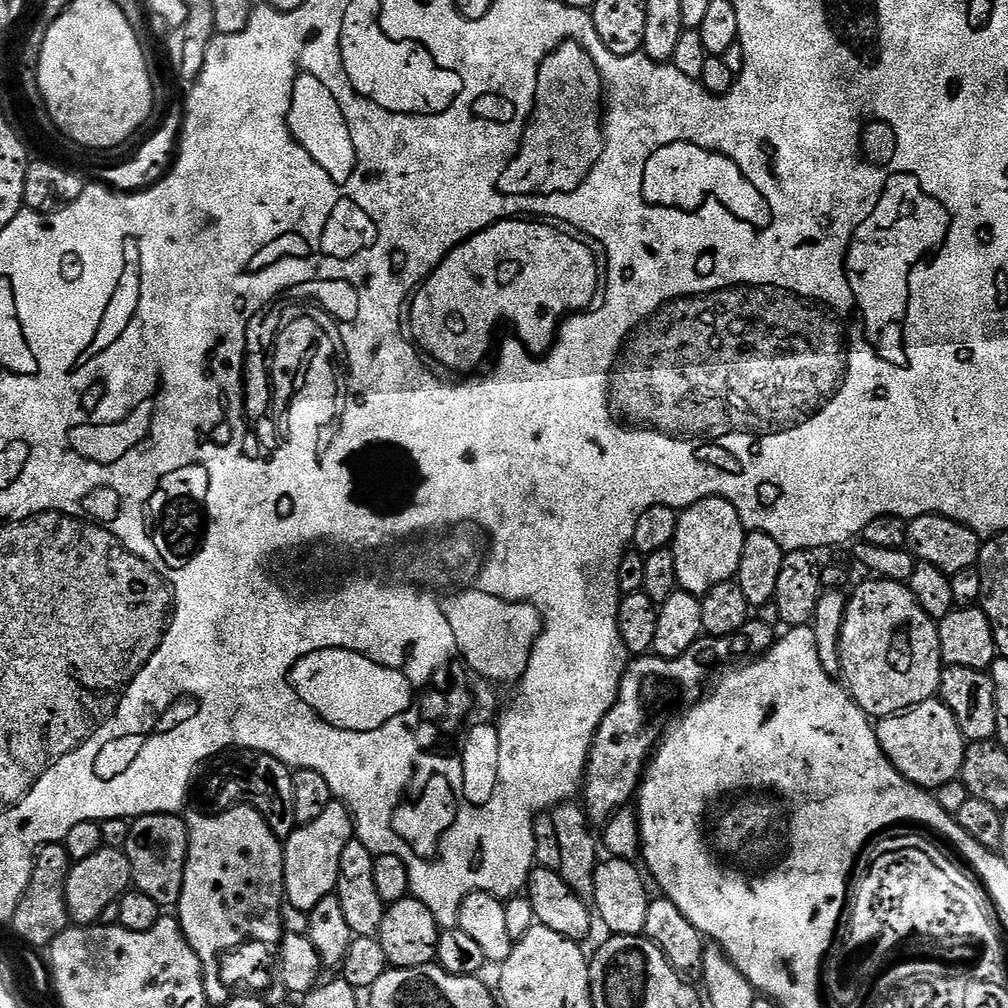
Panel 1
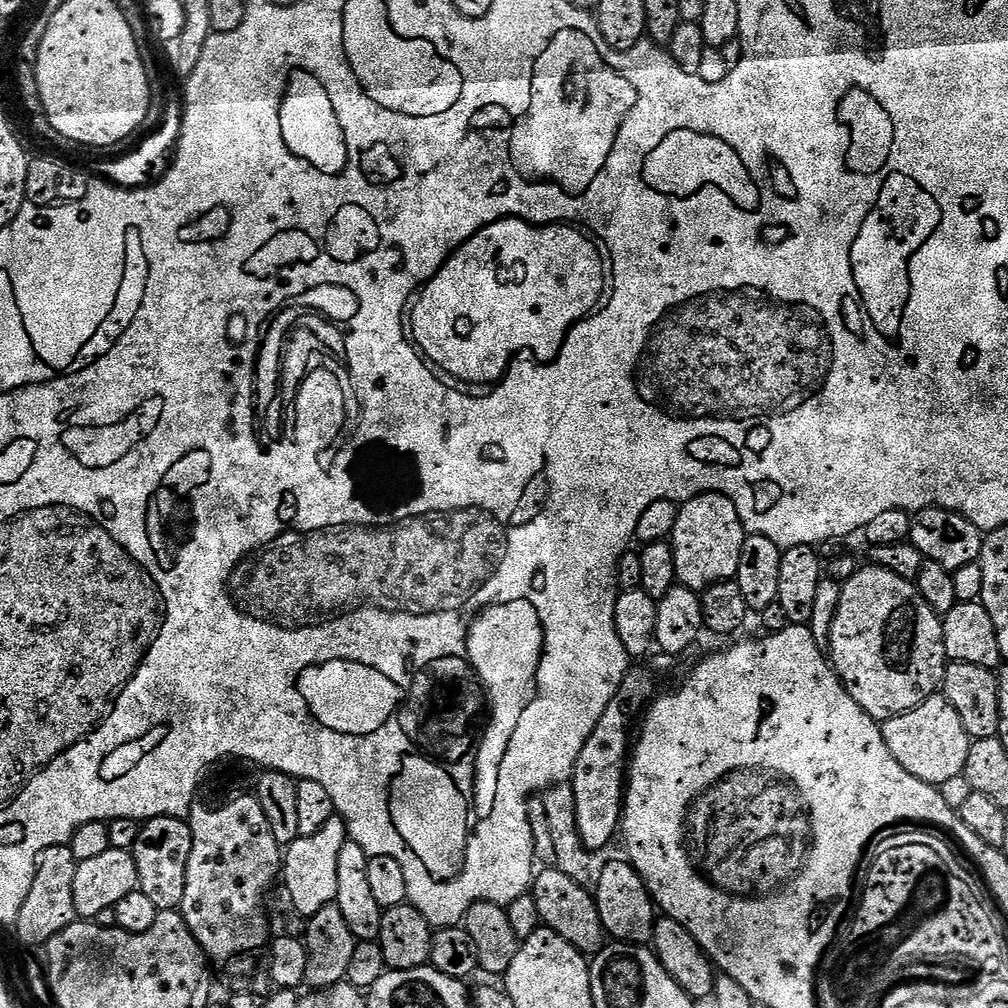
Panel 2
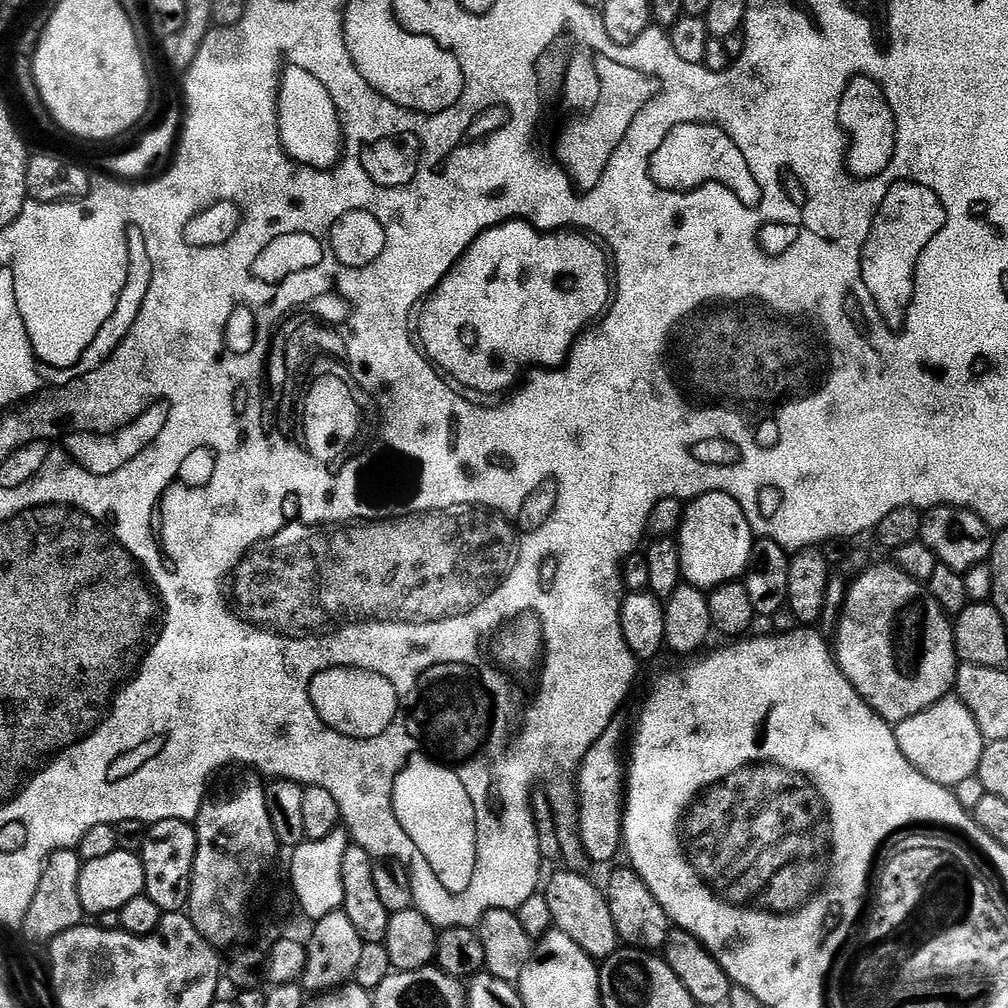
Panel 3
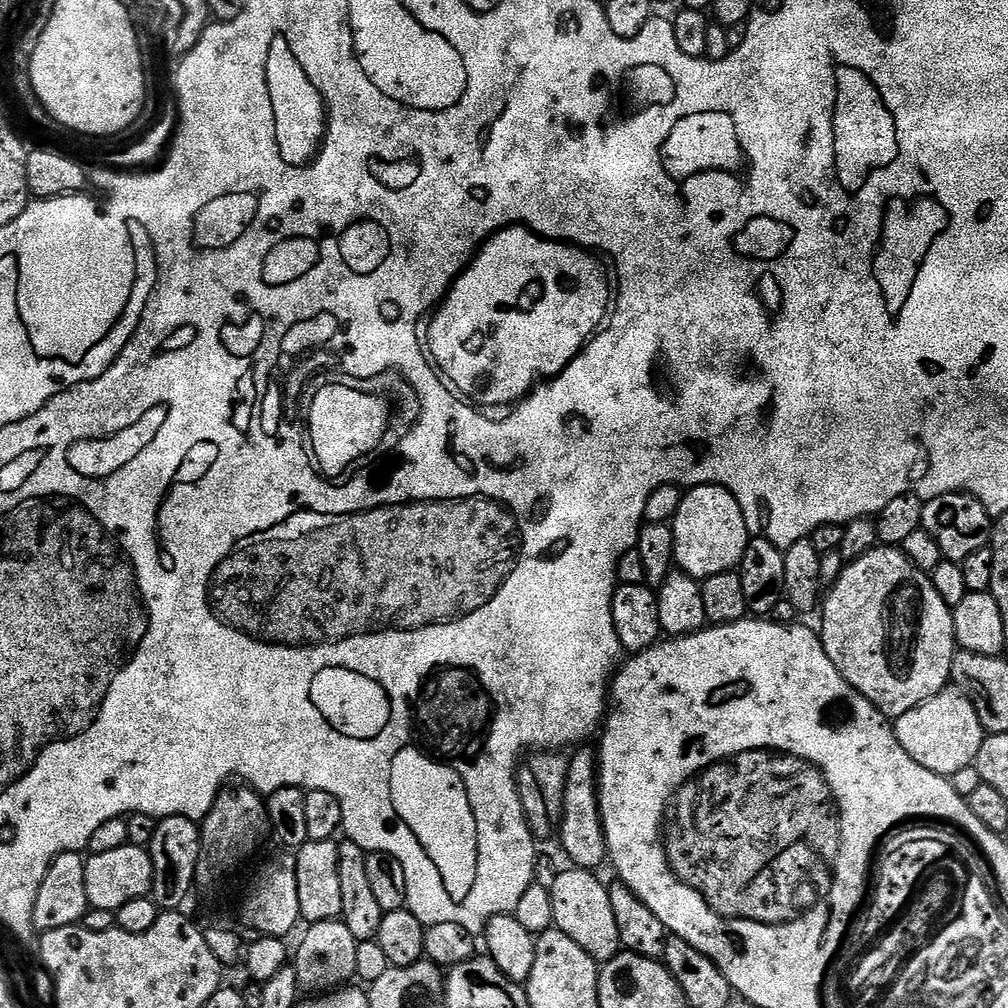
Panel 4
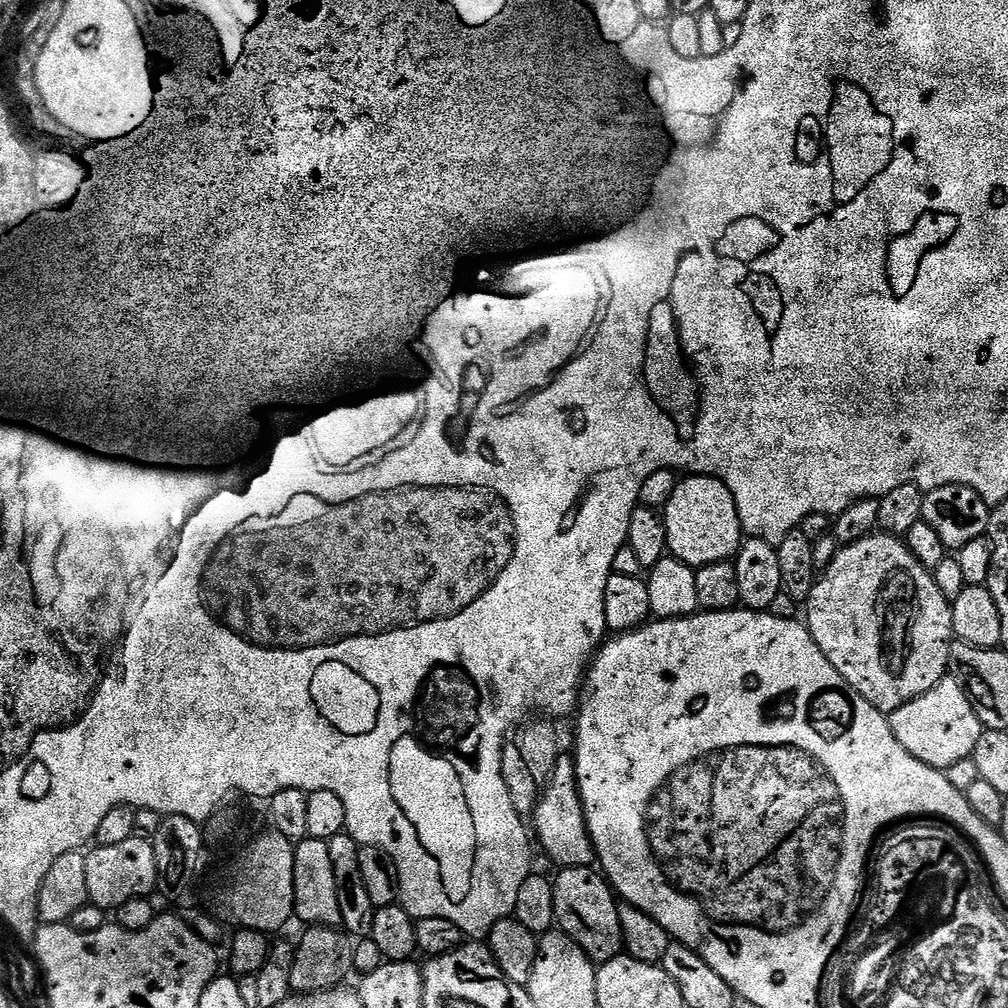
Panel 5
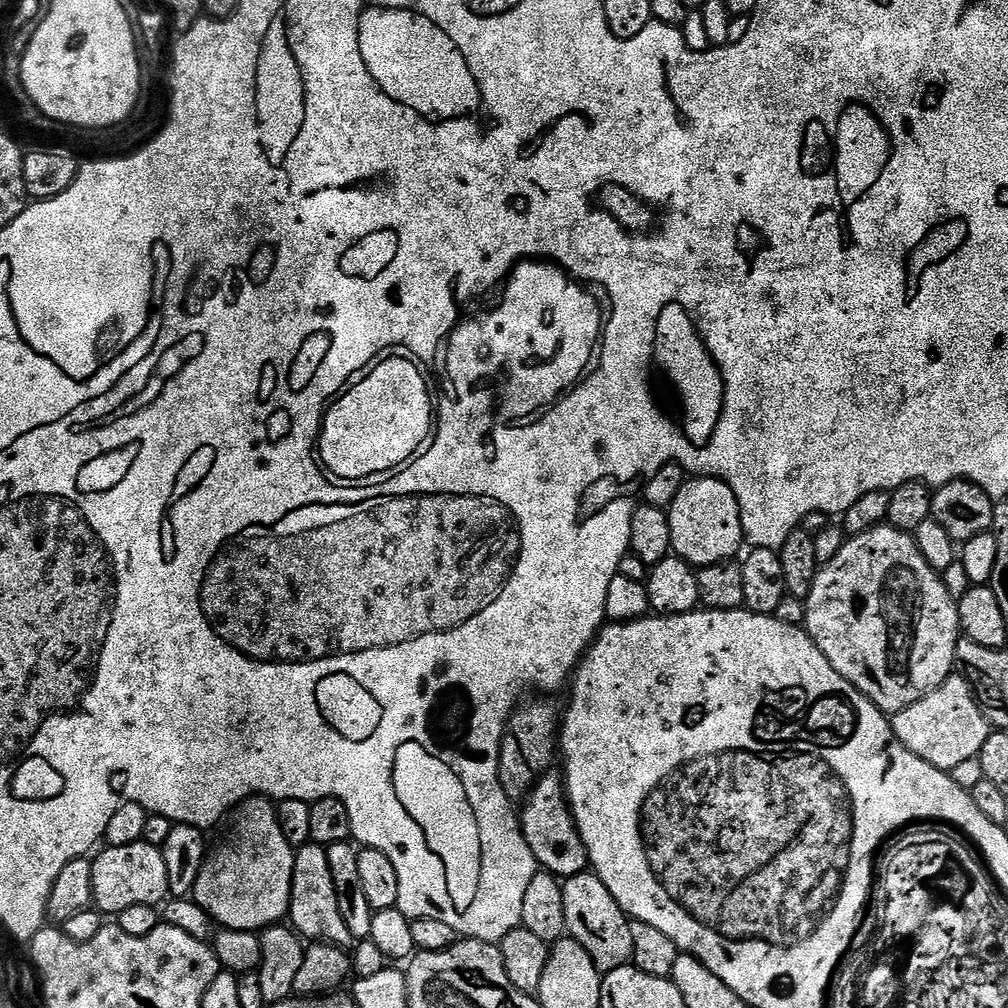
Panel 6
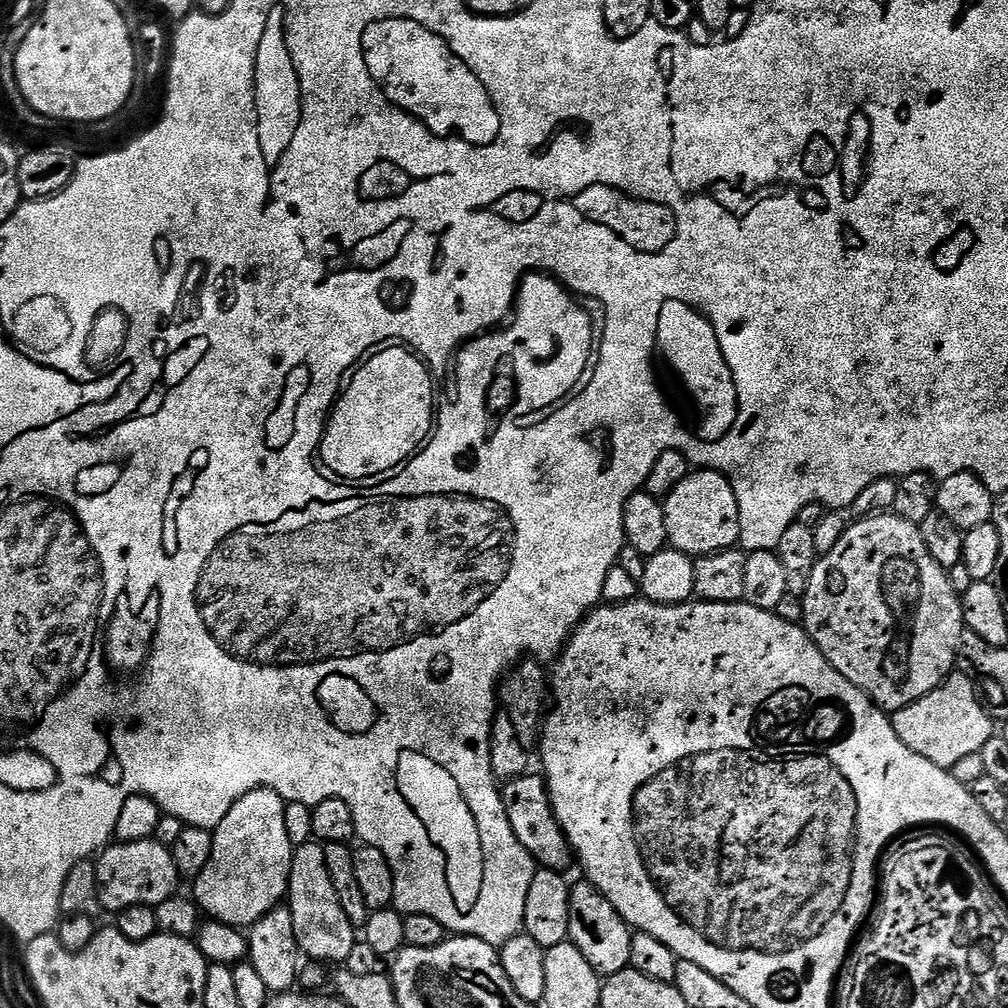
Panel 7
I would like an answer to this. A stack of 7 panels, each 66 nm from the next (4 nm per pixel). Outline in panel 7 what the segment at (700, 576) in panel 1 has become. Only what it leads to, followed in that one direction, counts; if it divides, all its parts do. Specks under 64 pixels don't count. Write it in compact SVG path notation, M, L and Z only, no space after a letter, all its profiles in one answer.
M692 470L663 501L671 547L699 558L735 548L740 542L740 503L732 483L721 472Z

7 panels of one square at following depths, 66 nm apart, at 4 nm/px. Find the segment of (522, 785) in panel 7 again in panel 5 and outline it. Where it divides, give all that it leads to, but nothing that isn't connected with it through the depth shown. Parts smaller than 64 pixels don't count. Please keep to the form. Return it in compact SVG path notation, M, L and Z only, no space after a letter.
M565 756L559 760L550 783L543 789L539 806L532 819L534 834L545 852L565 868L588 868L595 865L596 852L589 838L588 823L585 821L584 807L581 804L579 783L574 779L574 762Z

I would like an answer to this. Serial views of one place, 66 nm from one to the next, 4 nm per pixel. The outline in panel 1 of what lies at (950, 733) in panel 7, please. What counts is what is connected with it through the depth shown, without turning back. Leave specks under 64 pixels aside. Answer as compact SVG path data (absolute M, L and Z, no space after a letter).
M933 698L910 708L899 716L885 716L875 725L876 737L888 761L912 784L925 790L935 790L957 779L964 765L966 741L958 730L954 714L943 700Z

